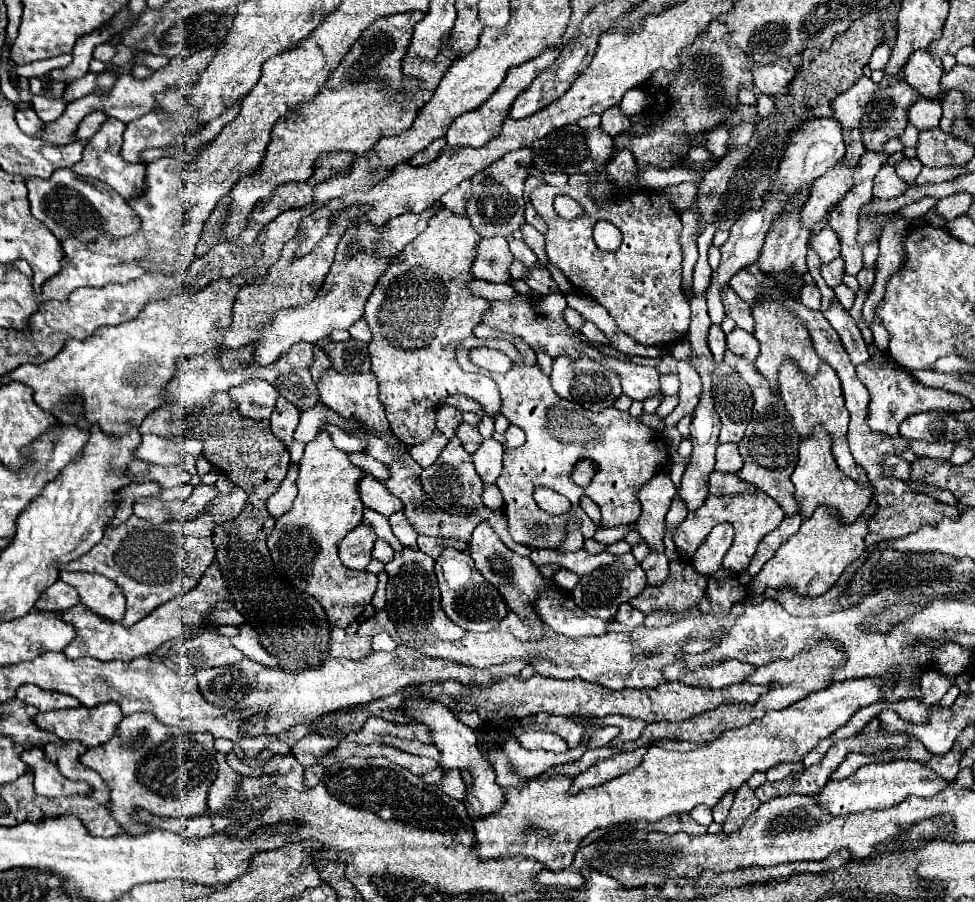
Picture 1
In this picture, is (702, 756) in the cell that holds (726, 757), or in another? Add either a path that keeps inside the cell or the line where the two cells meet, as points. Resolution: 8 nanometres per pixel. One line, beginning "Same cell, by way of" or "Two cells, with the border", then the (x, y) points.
Same cell, by way of (713, 758)

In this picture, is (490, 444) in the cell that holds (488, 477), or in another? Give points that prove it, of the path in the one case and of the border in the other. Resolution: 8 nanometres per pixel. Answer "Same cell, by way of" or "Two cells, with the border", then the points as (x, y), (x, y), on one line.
Same cell, by way of (490, 477)

